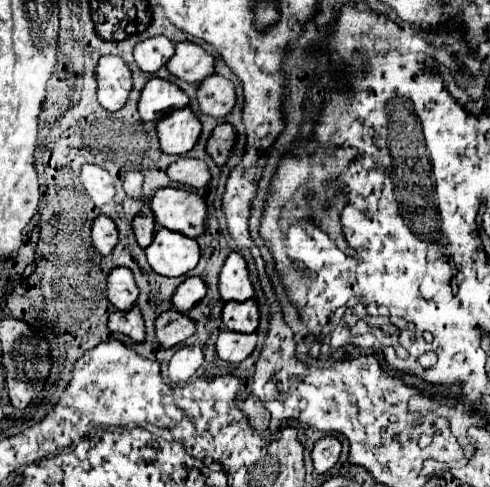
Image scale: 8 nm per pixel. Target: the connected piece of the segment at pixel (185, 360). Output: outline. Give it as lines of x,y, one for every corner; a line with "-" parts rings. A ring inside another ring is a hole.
183,347
183,349
179,349
169,361
169,379
173,383
187,381
201,367
203,357
205,355
203,355
201,347

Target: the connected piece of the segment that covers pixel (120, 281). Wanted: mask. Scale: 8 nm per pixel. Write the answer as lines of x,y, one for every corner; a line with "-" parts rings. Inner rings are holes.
115,267
109,273
107,295
109,295
109,301
119,311
129,311
135,305
135,301
139,297
139,287
135,285
133,273
127,267

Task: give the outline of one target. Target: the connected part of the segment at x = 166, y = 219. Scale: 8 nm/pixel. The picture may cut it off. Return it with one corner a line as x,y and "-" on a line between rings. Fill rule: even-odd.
185,189
155,191
149,207
155,213
157,225
177,231
185,237
199,237
207,231
207,203
203,195

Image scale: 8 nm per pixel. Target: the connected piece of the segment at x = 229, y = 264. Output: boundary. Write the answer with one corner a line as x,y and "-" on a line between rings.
233,251
219,275
219,293
223,301
247,301
255,295
249,271
247,271
247,261
241,253

